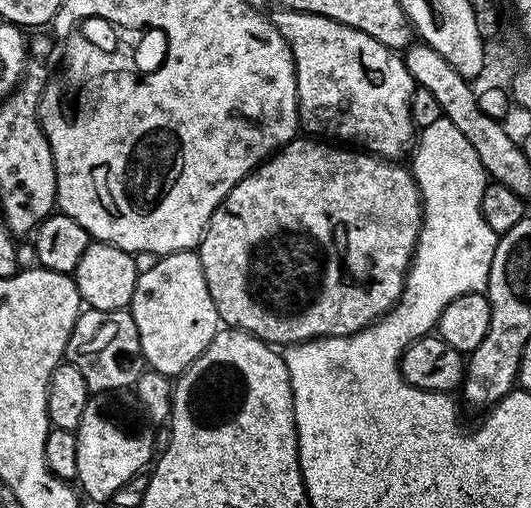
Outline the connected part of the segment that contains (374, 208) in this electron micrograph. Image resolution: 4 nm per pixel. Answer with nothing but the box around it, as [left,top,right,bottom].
[199,136,421,348]

